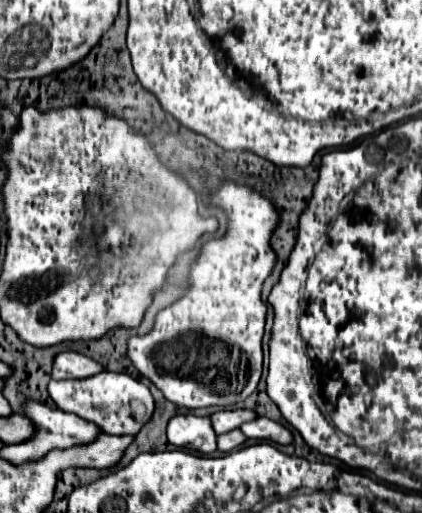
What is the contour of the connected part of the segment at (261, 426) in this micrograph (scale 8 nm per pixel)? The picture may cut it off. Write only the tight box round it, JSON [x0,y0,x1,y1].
[241,417,293,445]

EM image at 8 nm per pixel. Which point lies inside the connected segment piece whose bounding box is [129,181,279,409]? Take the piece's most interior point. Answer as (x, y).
(219, 322)

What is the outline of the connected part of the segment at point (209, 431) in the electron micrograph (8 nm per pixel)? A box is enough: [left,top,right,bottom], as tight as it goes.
[167,415,217,455]

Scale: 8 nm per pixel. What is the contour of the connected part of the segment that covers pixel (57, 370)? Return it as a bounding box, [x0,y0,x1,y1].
[53,353,103,379]

